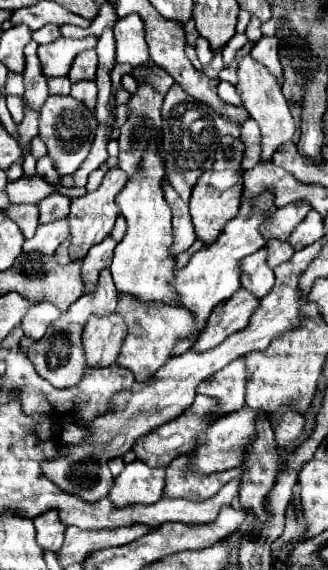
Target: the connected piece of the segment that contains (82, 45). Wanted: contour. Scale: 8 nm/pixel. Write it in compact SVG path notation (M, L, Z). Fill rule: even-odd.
M59 37L47 45L39 45L39 61L45 69L47 77L59 77L59 75L67 75L71 69L73 59L85 51L85 49L93 49L97 45L95 37L87 37L87 39L67 39L67 37Z

